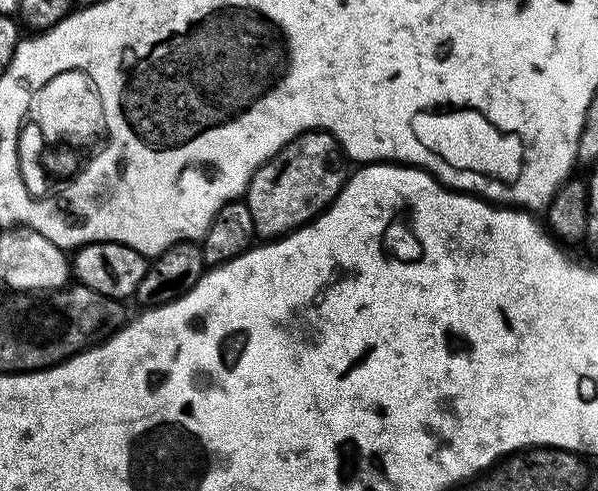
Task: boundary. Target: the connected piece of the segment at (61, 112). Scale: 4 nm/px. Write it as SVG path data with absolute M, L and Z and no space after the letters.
M77 69L61 72L34 91L26 106L28 119L37 124L46 143L65 138L87 140L102 127L102 102L85 72Z

